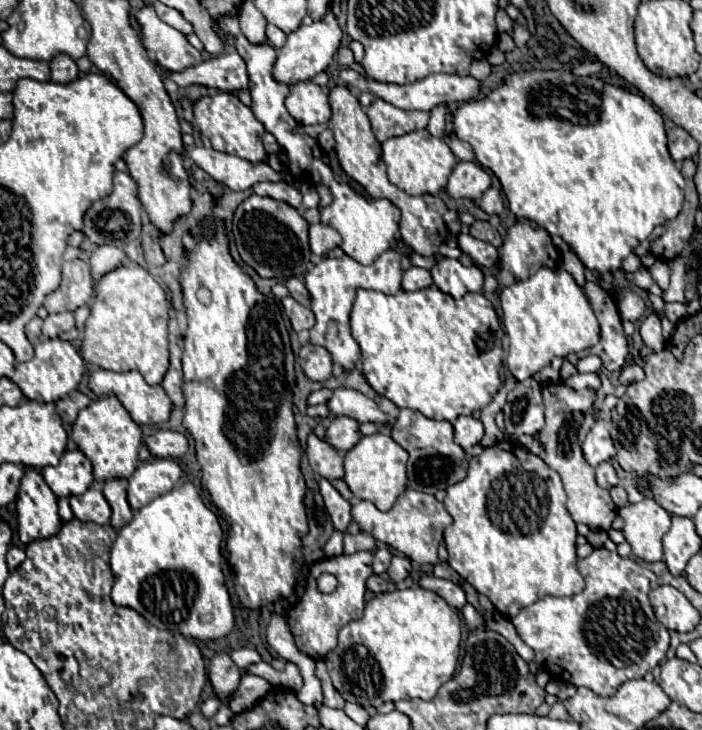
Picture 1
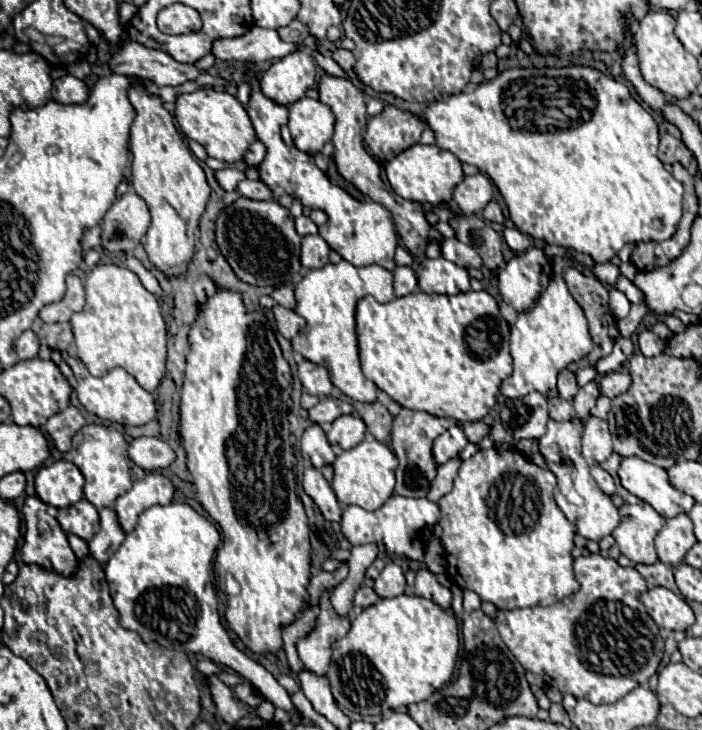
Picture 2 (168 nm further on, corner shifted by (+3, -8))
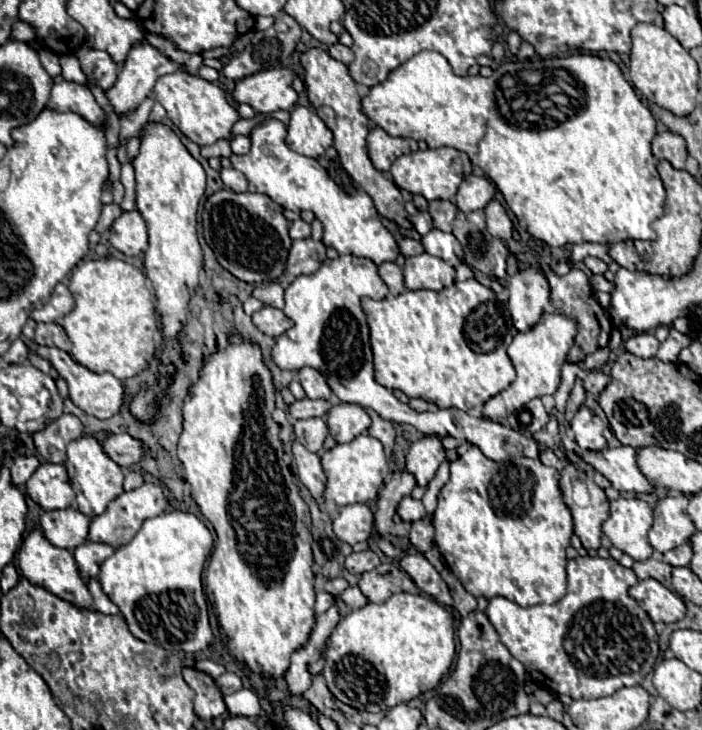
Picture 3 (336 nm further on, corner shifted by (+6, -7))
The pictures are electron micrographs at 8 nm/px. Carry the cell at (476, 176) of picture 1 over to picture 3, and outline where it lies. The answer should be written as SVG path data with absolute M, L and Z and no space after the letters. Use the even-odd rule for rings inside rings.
M468 175L456 195L456 205L460 211L470 213L470 211L478 211L484 209L492 197L496 193L496 187L486 179L486 177L476 177L476 175Z

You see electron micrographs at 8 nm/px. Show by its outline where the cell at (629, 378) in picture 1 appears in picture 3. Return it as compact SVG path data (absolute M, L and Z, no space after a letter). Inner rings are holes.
M588 371L584 381L582 381L582 385L584 385L584 389L590 395L598 395L606 387L608 381L610 381L610 377L606 373L602 373L602 371Z

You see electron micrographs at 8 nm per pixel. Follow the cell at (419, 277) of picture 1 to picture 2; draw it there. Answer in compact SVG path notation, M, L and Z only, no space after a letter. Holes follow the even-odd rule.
M395 268L393 270L393 286L395 286L395 296L407 296L417 290L417 276L411 268Z

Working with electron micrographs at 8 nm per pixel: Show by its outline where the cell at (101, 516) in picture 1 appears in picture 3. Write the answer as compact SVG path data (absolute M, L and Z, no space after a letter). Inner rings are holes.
M68 507L60 511L46 511L40 515L42 535L56 547L74 551L88 537L90 519L78 509Z

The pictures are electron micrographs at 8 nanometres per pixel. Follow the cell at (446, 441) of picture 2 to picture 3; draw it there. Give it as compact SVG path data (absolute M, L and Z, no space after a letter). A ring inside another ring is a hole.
M422 437L412 443L406 455L406 471L416 477L420 487L426 487L444 461L444 447L440 437Z

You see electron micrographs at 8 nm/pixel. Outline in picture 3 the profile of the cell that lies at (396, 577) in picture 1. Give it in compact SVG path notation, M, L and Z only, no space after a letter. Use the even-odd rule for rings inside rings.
M382 563L372 571L360 575L358 587L372 603L384 603L390 595L402 591L402 577L406 573L396 563Z

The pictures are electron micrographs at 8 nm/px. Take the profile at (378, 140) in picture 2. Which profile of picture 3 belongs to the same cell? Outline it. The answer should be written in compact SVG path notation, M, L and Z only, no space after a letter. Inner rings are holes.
M374 127L368 133L368 153L378 171L388 171L390 165L406 153L418 151L418 143L414 139L390 137L384 129Z

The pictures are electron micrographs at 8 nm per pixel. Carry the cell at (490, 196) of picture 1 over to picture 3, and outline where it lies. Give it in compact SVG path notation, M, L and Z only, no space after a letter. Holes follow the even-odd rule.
M496 199L486 205L484 213L486 213L486 225L488 225L490 235L494 235L494 237L498 237L498 239L504 239L504 241L512 237L514 223L512 223L512 219L508 217L506 209L504 209Z

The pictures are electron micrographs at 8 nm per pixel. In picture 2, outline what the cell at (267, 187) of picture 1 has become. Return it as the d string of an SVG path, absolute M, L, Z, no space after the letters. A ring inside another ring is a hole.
M243 180L237 188L245 198L251 200L271 200L273 192L265 182L253 182L253 180Z

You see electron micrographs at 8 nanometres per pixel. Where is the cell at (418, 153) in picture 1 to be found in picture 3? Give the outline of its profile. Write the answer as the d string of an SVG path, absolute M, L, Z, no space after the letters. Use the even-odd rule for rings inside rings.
M438 147L438 149L426 149L426 151L416 151L416 153L398 157L394 161L390 173L394 175L394 183L400 189L406 189L410 193L420 193L428 201L432 201L432 199L454 199L462 179L466 179L472 173L472 163L470 163L468 155L458 151L458 149Z

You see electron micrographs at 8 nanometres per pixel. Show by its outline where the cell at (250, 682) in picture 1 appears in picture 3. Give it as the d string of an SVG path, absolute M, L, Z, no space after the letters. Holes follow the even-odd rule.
M222 673L218 679L216 679L216 685L220 687L220 691L224 695L230 695L230 693L236 693L242 689L242 681L240 677L236 677L234 673Z

